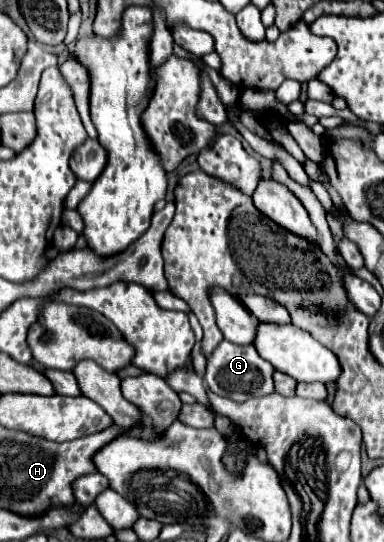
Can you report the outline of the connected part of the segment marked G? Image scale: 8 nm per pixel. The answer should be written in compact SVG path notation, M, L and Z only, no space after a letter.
M224 339L206 359L204 381L216 395L228 397L232 401L246 401L248 397L262 397L274 391L272 373L274 367L266 359L262 359L256 349L252 349L252 345L236 345Z

